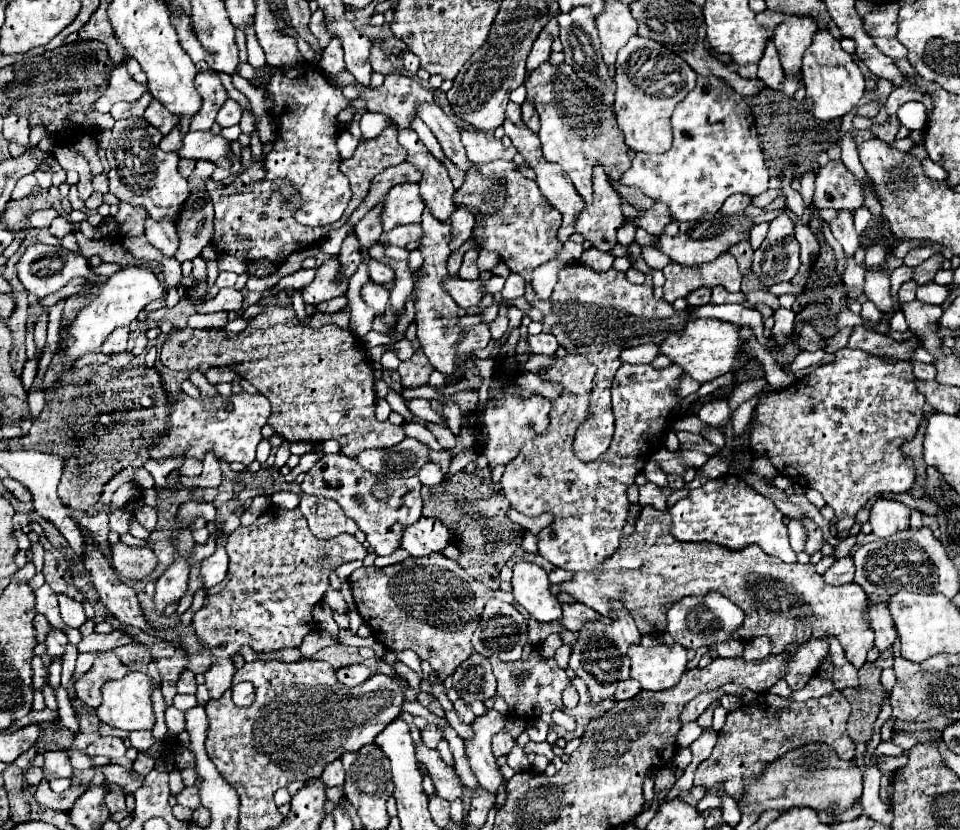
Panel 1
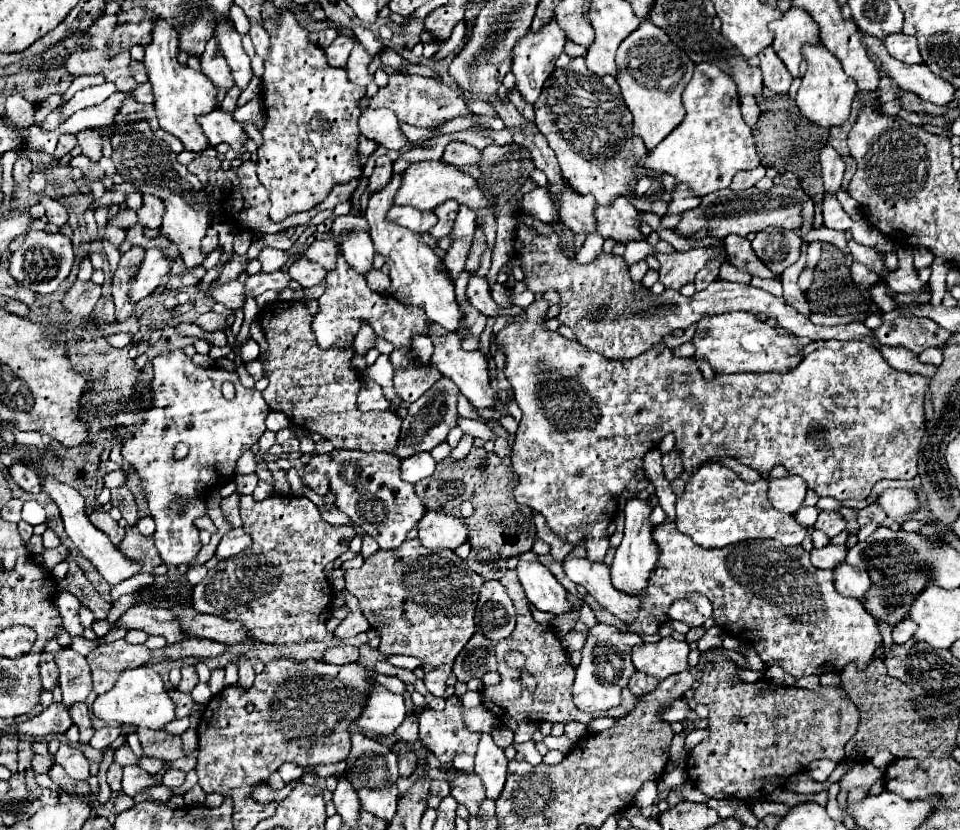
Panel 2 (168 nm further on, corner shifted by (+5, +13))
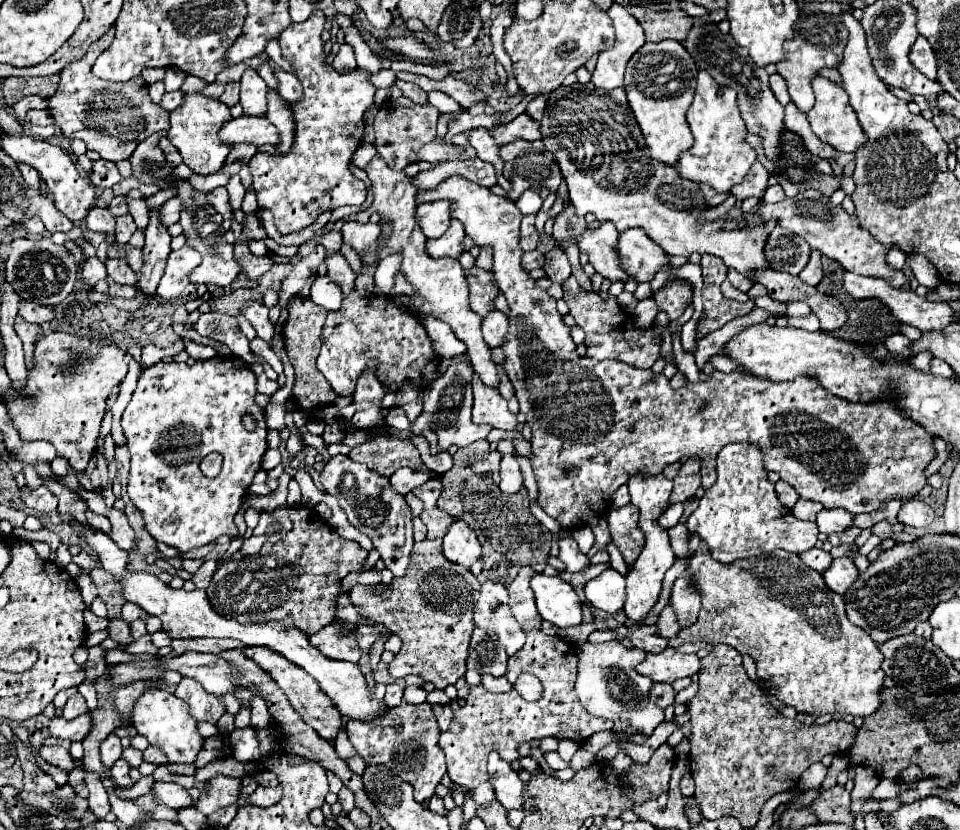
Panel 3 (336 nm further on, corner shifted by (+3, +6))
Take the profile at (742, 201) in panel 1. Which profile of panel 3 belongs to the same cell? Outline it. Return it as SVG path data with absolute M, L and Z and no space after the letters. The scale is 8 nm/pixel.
M757 160L755 166L751 166L751 170L747 172L747 176L743 178L743 182L735 184L731 188L731 194L737 198L737 200L743 200L743 198L749 198L749 196L757 196L761 198L765 188L767 188L767 180L769 180L769 172L763 168L763 164Z

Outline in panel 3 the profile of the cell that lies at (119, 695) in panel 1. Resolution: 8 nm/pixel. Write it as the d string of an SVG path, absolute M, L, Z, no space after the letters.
M163 688L145 690L145 694L135 702L131 722L133 728L141 736L145 736L151 746L163 750L163 754L169 758L171 764L191 764L197 760L197 754L203 750L205 738L199 734L197 720L189 714L189 706Z

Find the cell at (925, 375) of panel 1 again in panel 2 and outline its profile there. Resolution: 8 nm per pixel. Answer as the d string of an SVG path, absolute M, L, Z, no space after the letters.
M939 347L925 349L923 353L919 353L919 361L921 361L921 363L931 363L931 365L939 367L939 365L941 365L941 361L943 361L943 351L941 351Z

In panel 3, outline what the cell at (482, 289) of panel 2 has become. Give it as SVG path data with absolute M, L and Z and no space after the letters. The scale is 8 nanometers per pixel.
M493 310L485 320L483 320L483 336L485 342L491 348L499 348L503 346L505 338L507 338L507 328L509 328L509 320L503 312Z

